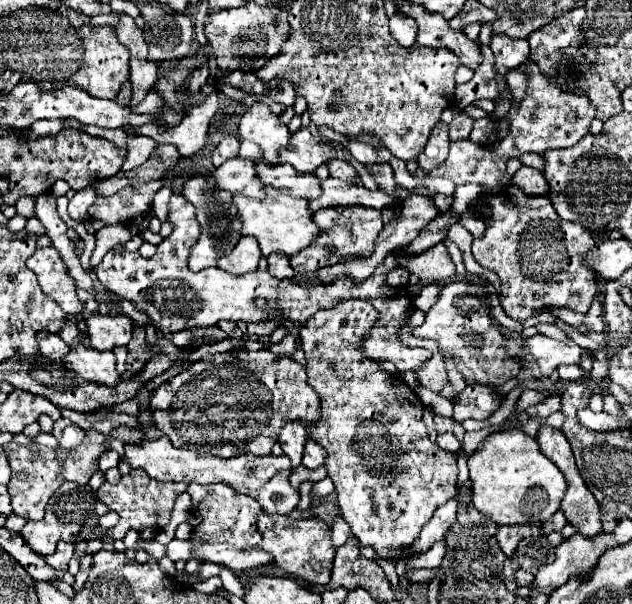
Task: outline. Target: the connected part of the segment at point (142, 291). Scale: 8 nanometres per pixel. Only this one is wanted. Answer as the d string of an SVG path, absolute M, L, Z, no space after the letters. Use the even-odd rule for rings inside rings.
M172 195L170 197L170 213L168 221L172 221L174 231L170 237L166 237L160 245L158 251L152 259L144 259L138 251L122 251L114 253L108 251L98 267L94 267L98 279L102 285L122 299L128 299L140 309L142 313L148 315L148 319L154 323L154 327L162 335L170 335L182 329L194 329L194 327L208 327L216 325L222 319L228 321L264 321L272 319L274 315L282 315L284 319L292 319L298 323L308 321L318 309L330 307L332 297L332 287L342 287L348 295L352 297L394 297L394 295L406 295L404 289L392 289L386 287L386 271L394 267L396 257L390 253L378 267L376 271L362 283L350 283L350 279L336 279L330 285L314 283L308 287L306 283L296 283L292 279L274 279L268 271L256 271L256 273L246 273L246 275L230 275L218 267L202 269L198 273L192 273L188 269L188 255L192 245L198 241L202 227L196 219L196 207L188 203L182 195ZM256 297L268 299L268 305L264 309L258 309L254 305Z

